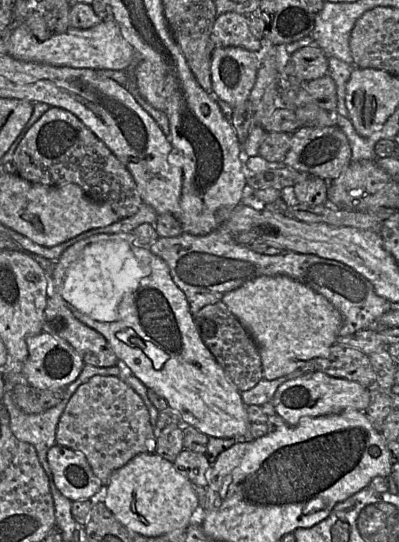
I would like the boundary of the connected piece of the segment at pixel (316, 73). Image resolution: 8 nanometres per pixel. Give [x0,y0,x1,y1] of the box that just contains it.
[286,45,329,81]

